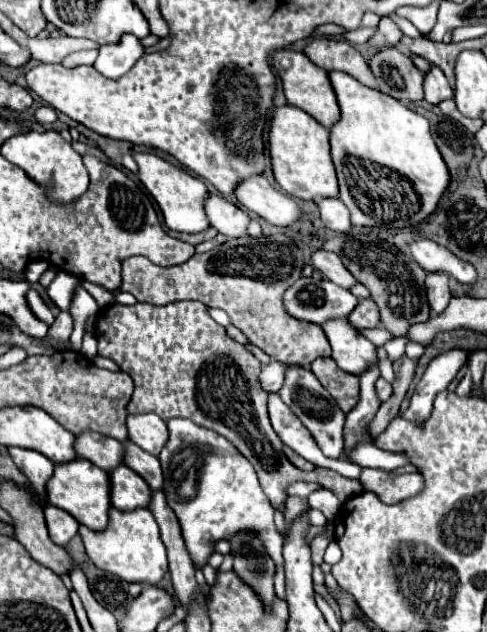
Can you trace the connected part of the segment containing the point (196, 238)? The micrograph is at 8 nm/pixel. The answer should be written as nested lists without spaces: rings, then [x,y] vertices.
[[[209,228],[209,232],[201,232],[201,234],[179,234],[179,232],[171,232],[171,236],[173,238],[177,238],[177,240],[183,240],[183,242],[189,242],[189,244],[199,244],[199,242],[205,242],[205,240],[211,240],[211,238],[215,238],[215,230],[213,228]]]

